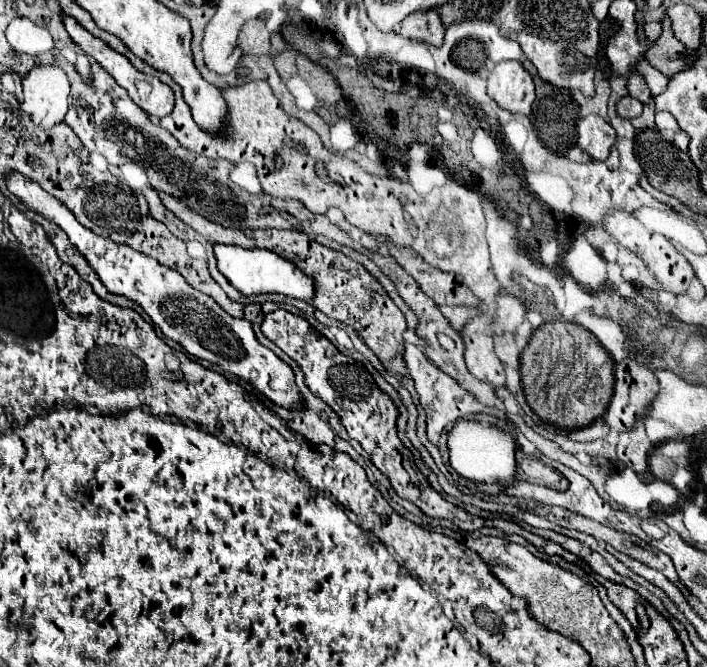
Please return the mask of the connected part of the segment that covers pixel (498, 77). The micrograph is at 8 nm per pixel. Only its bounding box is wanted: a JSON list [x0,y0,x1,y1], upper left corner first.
[489,61,535,115]

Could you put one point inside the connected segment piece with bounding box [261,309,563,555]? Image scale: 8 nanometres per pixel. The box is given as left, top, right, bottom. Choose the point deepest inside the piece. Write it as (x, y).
(368, 415)

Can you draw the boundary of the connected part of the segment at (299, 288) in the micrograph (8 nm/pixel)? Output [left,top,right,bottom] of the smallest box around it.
[213,245,313,301]

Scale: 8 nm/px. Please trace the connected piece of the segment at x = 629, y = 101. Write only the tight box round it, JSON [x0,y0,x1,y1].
[617,97,643,119]

